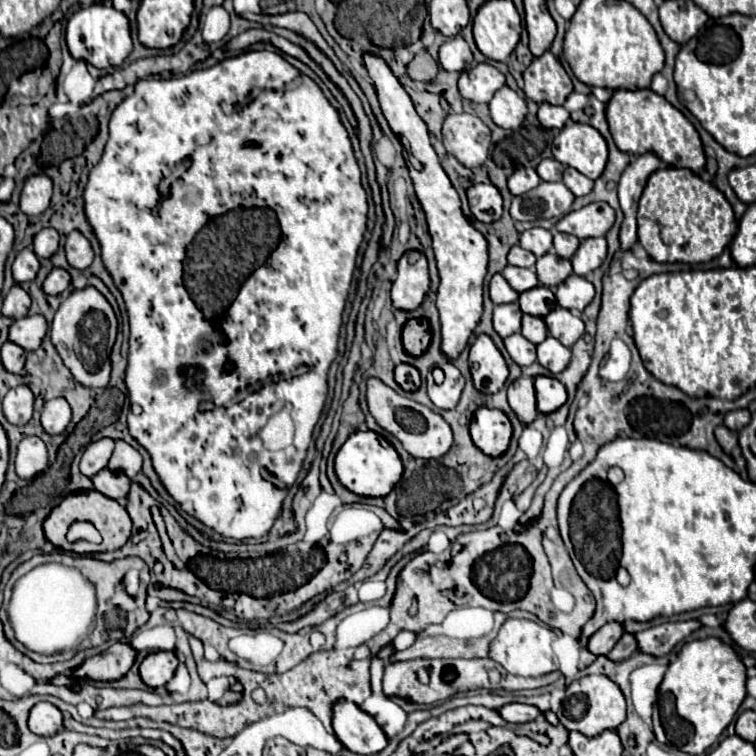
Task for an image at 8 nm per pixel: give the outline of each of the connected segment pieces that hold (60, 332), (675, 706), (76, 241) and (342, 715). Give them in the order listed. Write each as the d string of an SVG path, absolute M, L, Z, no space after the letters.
M91 285L69 293L59 305L55 319L51 323L51 341L59 351L63 363L69 367L69 371L81 385L97 389L109 383L109 375L111 375L109 349L115 343L115 333L113 333L115 325L117 325L117 319L115 319L113 307Z
M709 637L685 643L677 659L669 663L669 669L661 681L661 693L653 715L653 731L657 741L663 745L669 743L689 755L705 753L741 707L747 695L745 681L745 665L723 641Z
M71 231L67 235L67 243L65 243L65 253L67 253L67 261L71 267L75 269L87 269L93 261L93 249L91 243L87 241L87 237L81 231Z
M337 701L333 707L333 729L337 739L353 753L375 755L387 747L383 729L351 701Z

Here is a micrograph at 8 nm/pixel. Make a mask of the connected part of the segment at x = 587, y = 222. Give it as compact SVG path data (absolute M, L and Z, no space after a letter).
M589 203L577 211L567 213L557 221L557 231L571 233L577 239L589 237L605 237L605 233L615 223L615 211L607 203Z

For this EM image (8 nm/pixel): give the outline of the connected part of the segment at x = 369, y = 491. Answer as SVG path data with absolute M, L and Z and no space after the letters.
M355 431L335 455L335 475L353 493L363 497L385 497L401 479L403 463L399 453L375 431Z

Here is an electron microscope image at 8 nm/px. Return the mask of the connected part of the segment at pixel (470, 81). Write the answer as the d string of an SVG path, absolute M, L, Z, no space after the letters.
M479 63L459 77L461 97L473 103L489 103L493 93L505 85L505 75L489 63Z

